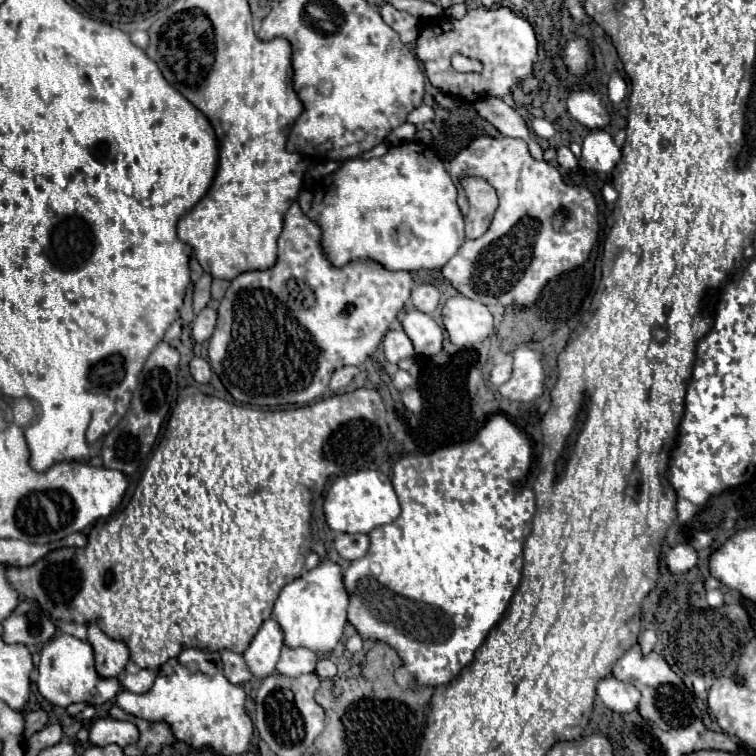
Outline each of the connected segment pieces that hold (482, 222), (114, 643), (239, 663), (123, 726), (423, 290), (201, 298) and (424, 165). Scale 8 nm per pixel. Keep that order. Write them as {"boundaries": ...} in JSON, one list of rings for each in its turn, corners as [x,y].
{"boundaries":[[[[466,178],[462,180],[462,186],[470,200],[470,212],[466,216],[466,238],[478,238],[492,222],[492,216],[498,208],[498,196],[494,188],[480,178]]],[[[96,624],[88,626],[88,642],[94,648],[96,672],[100,672],[100,676],[104,678],[108,676],[118,678],[130,660],[128,646],[124,642],[108,638]]],[[[220,650],[220,656],[222,656],[222,662],[224,662],[224,676],[228,676],[228,682],[244,684],[252,678],[252,674],[246,668],[242,654],[236,654],[232,650]]],[[[100,718],[90,728],[90,742],[94,746],[116,744],[116,746],[124,748],[130,744],[136,744],[138,736],[140,736],[140,732],[138,732],[136,724],[114,720],[114,718]]],[[[422,282],[412,290],[412,304],[416,310],[432,314],[440,302],[440,290],[432,282]]],[[[202,274],[200,280],[194,284],[192,288],[192,308],[194,308],[194,314],[198,314],[202,308],[206,308],[210,304],[210,284],[212,284],[212,276],[210,274]]],[[[402,142],[392,146],[380,158],[344,160],[336,172],[320,180],[312,194],[314,200],[308,218],[320,226],[322,252],[328,256],[334,268],[342,268],[354,260],[372,260],[392,272],[442,270],[466,240],[464,216],[456,202],[456,186],[448,176],[442,160],[420,142]]]]}

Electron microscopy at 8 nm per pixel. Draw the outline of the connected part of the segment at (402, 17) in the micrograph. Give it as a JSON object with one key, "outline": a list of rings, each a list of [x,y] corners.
{"outline":[[[384,4],[380,8],[380,14],[382,14],[384,22],[400,34],[404,44],[412,44],[418,38],[418,32],[420,32],[420,20],[418,18],[410,16],[408,12],[396,10],[392,4]]]}

